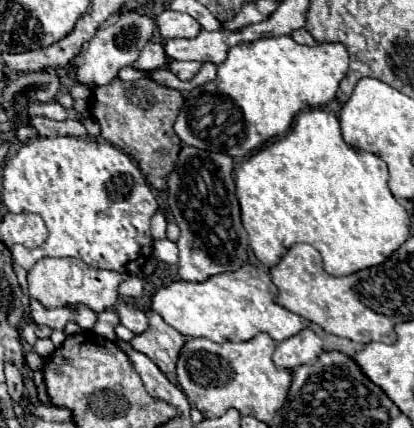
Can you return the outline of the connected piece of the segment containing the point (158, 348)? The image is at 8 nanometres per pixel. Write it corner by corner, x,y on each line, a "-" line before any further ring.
157,312
149,314
149,330
135,336
129,344
137,350
149,356
163,374
175,372
175,362
179,356
179,350
185,344
185,336
179,334
175,328
171,328

